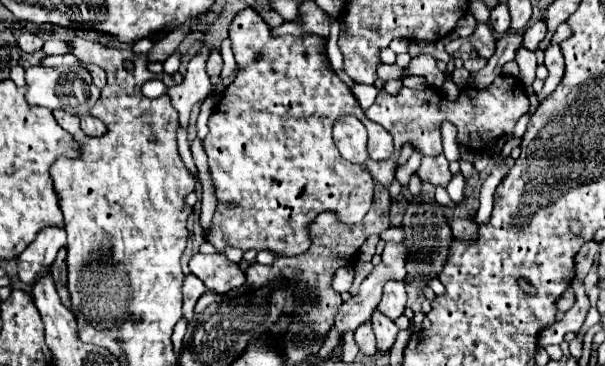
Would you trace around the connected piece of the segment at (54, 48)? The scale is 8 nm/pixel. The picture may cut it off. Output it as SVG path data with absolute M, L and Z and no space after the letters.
M46 41L42 47L44 55L64 55L70 51L70 45L64 41Z

